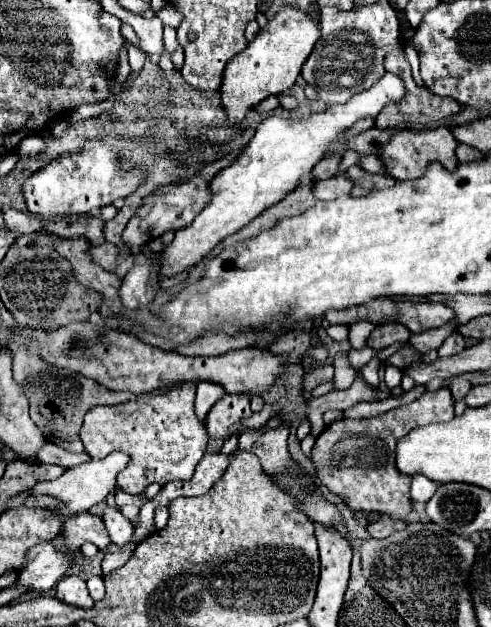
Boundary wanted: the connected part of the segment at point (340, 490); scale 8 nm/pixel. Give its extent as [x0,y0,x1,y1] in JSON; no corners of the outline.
[311,388,453,518]

